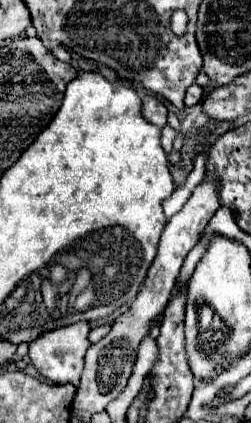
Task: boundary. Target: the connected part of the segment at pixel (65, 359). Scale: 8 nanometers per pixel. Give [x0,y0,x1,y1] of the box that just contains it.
[30,322,90,386]

